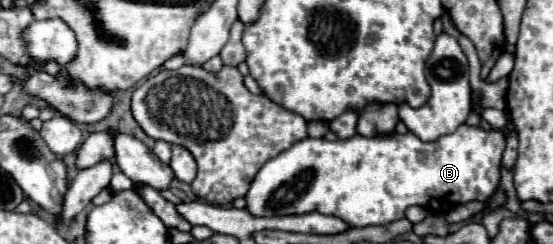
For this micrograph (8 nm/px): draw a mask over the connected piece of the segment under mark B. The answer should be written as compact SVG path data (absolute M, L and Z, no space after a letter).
M467 124L427 144L411 132L377 138L357 134L349 140L335 142L305 138L257 172L245 196L245 208L255 218L307 212L331 214L359 228L395 222L413 204L431 212L449 212L471 200L485 202L495 192L503 148L505 138L501 132L485 132Z

